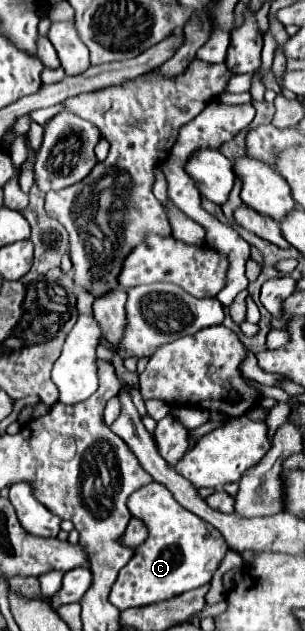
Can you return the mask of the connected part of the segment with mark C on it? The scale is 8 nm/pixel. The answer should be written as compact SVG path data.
M157 481L141 487L129 497L129 511L133 517L145 521L149 537L135 549L133 557L119 571L119 577L113 583L109 601L119 611L177 597L213 579L227 553L227 541L213 525L181 507L175 497L169 495L167 487Z

